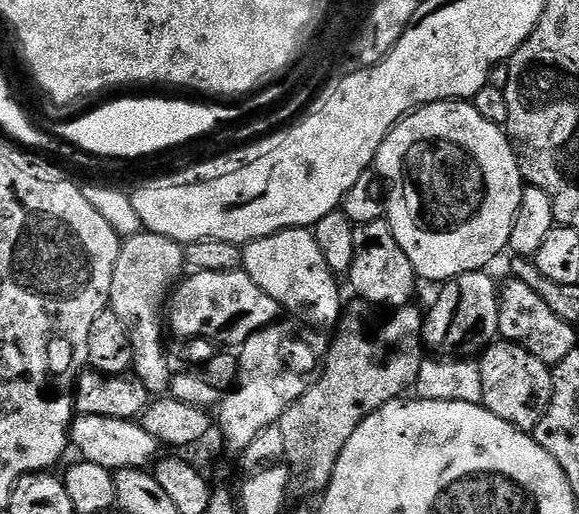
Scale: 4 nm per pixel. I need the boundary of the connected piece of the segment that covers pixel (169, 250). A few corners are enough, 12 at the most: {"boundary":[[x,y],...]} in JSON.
{"boundary":[[157,233],[125,238],[109,308],[130,338],[133,376],[171,390],[164,312],[186,266]]}

